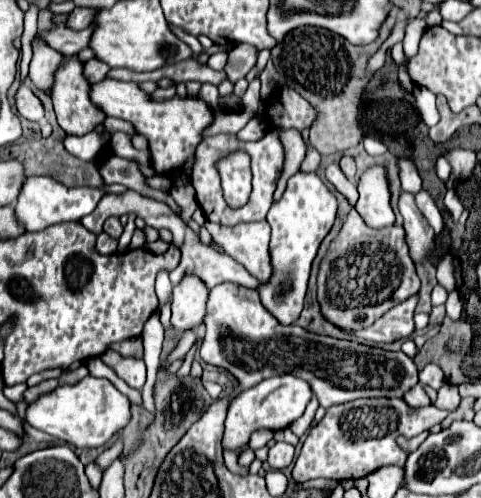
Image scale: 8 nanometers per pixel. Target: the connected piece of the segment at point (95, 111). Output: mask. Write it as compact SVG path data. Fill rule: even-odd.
M63 56L57 72L55 72L55 80L51 86L51 100L55 104L55 112L57 112L57 122L59 126L67 132L67 134L75 134L75 136L83 136L87 132L91 132L97 124L101 124L105 120L103 110L99 110L93 102L91 102L91 84L87 82L85 74L83 74L83 62L79 60L79 56Z

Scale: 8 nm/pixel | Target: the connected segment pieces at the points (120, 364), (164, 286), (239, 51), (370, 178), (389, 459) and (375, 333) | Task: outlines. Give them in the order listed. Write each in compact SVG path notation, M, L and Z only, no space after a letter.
M107 350L101 360L115 370L115 374L125 380L129 386L139 388L145 384L145 362L143 360L135 360L135 358L123 358L121 354L117 354L115 350Z
M161 270L157 274L155 290L157 290L157 296L159 296L159 304L163 306L169 300L169 296L171 296L171 280L169 280L169 272L167 270Z
M239 44L233 50L229 50L229 62L225 66L225 72L231 82L237 82L239 78L245 78L245 74L257 64L259 50L255 46Z
M371 166L359 180L359 200L355 210L361 214L367 226L385 228L393 226L395 214L389 204L389 188L385 178L385 168Z
M367 398L331 406L327 408L323 420L309 430L301 454L295 462L293 478L297 482L307 482L315 478L331 478L341 482L363 478L383 466L403 468L409 452L397 444L397 438L405 436L409 440L419 432L443 422L445 416L447 412L435 408L433 404L415 410L399 398Z
M419 294L407 298L399 306L391 308L385 316L381 316L373 326L355 332L355 336L371 340L375 344L385 344L393 340L403 340L409 338L415 332L415 322L413 322L413 312L415 306L419 304Z

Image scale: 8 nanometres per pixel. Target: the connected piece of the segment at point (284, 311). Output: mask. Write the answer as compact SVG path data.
M297 172L289 178L287 188L277 204L271 206L269 224L273 232L273 240L269 242L271 252L271 266L273 274L263 286L259 286L259 296L265 310L275 316L281 324L293 324L301 310L303 298L307 292L307 280L311 272L311 264L317 256L321 240L329 234L335 214L337 214L337 198L335 194L321 182L317 174L303 174Z

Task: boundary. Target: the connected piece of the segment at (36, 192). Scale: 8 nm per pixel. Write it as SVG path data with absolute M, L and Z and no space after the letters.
M31 176L25 180L23 190L15 204L15 214L19 222L25 224L27 232L45 230L51 224L59 222L79 222L83 216L91 214L101 200L105 190L91 190L91 188L67 188L59 184L55 178L49 176Z

